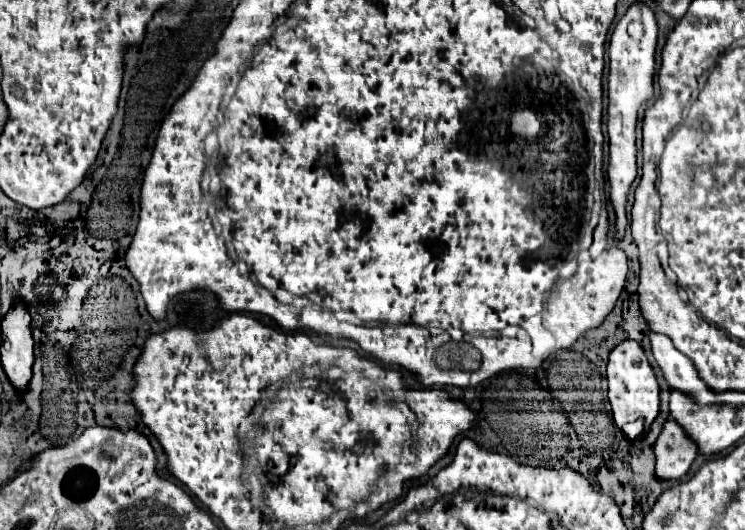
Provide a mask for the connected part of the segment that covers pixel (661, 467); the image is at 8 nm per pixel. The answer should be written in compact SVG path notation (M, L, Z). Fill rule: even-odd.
M669 416L655 442L655 456L657 476L663 480L677 480L689 472L689 466L697 456L697 442L689 440L681 424Z

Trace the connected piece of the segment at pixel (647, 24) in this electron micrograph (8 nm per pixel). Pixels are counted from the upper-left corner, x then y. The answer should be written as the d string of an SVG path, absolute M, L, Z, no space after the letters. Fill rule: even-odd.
M633 4L627 14L617 22L609 44L609 76L607 76L607 134L609 134L609 166L607 176L611 182L611 202L617 212L617 236L623 238L627 218L625 202L627 190L637 176L637 118L639 108L653 96L655 74L655 46L657 46L657 22L653 10L643 4Z

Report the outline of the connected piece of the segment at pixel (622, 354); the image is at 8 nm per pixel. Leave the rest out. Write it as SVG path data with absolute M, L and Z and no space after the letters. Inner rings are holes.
M623 340L611 350L609 364L607 364L607 380L609 380L609 402L611 402L615 424L619 428L637 418L645 418L647 426L655 420L659 412L659 384L645 356L645 350L641 348L639 342Z

